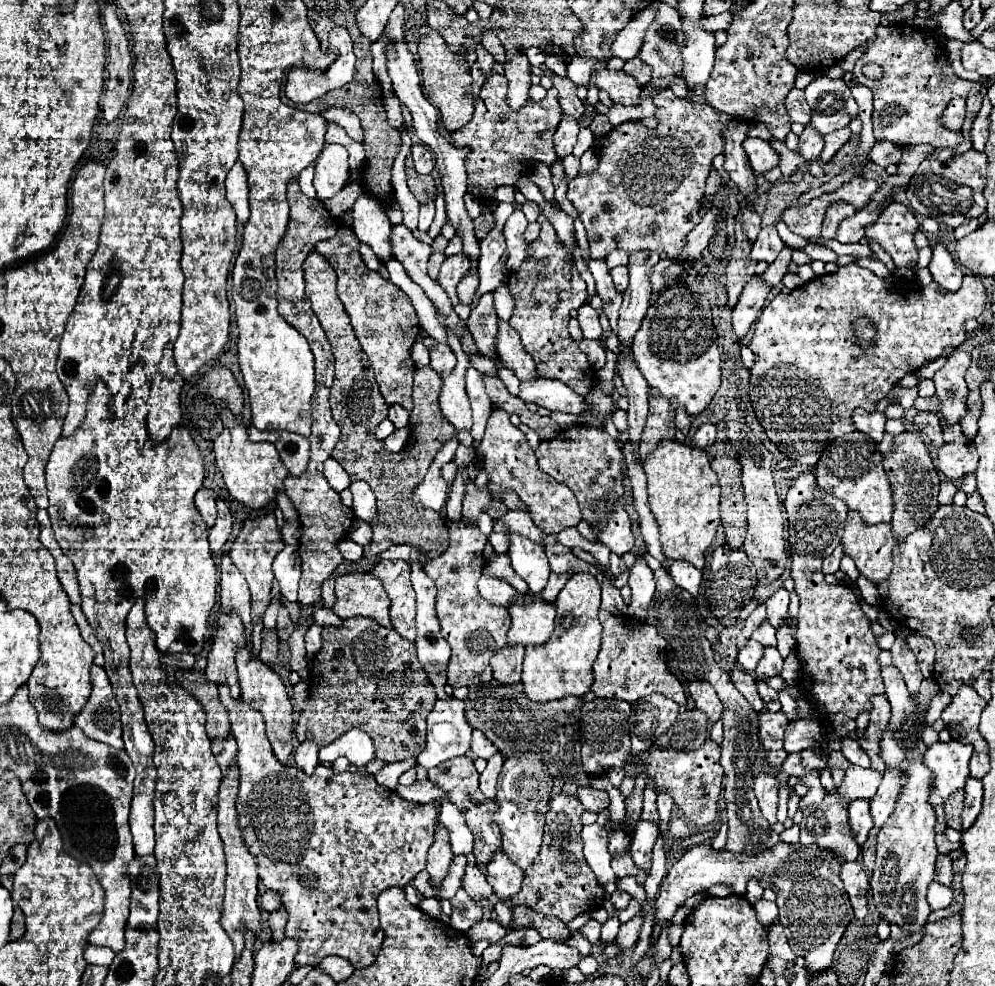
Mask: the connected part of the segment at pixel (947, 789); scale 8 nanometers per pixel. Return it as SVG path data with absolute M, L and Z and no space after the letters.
M938 741L938 743L928 747L928 751L924 755L924 765L930 767L932 773L934 773L934 789L932 789L932 795L930 795L932 805L944 805L956 789L964 787L964 783L968 779L970 757L972 757L972 745L964 745L960 741L950 741L950 743Z

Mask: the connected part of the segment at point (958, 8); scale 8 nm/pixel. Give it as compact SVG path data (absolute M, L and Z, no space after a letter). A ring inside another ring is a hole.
M952 1L946 9L942 9L942 13L938 15L938 25L942 29L942 33L950 39L958 39L962 43L970 43L974 41L970 31L962 25L962 17L964 17L964 9L960 3Z

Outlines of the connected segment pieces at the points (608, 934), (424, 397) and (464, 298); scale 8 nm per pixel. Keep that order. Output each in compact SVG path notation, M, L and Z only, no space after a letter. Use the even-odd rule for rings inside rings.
M608 917L608 921L602 925L600 941L614 941L616 935L618 935L618 927L620 927L618 917Z
M312 251L304 261L304 279L306 279L306 297L310 299L312 311L316 313L322 329L326 331L326 337L336 357L336 377L330 393L330 407L332 407L334 421L342 429L342 437L336 443L332 457L348 471L350 479L366 481L378 499L378 521L376 525L372 525L374 537L370 543L370 553L378 555L386 551L392 543L408 543L424 551L432 551L432 557L438 557L448 549L448 529L440 513L436 513L436 525L422 525L424 523L422 515L418 513L418 509L414 509L410 495L412 489L424 479L438 449L442 449L442 445L454 437L454 427L442 415L438 403L442 379L430 367L416 369L414 393L412 393L414 409L410 413L412 433L404 451L386 453L386 449L382 449L384 441L376 439L374 431L378 423L386 419L388 405L380 395L378 383L370 369L370 361L352 331L350 319L344 313L344 305L336 295L336 273L322 255Z
M470 269L470 273L460 281L458 285L458 297L460 297L460 303L464 305L470 305L472 303L472 297L478 289L478 273L474 273L474 269Z

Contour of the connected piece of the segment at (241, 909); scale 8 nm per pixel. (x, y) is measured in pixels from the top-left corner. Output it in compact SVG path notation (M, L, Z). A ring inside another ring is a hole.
M234 765L232 771L222 779L220 793L218 793L218 831L224 843L226 855L226 893L222 903L222 927L230 935L234 943L236 959L244 949L244 935L250 929L256 937L262 929L262 913L258 909L258 873L256 873L256 857L250 855L248 847L242 843L242 831L238 827L238 813L236 813L236 797L238 797L238 767Z

